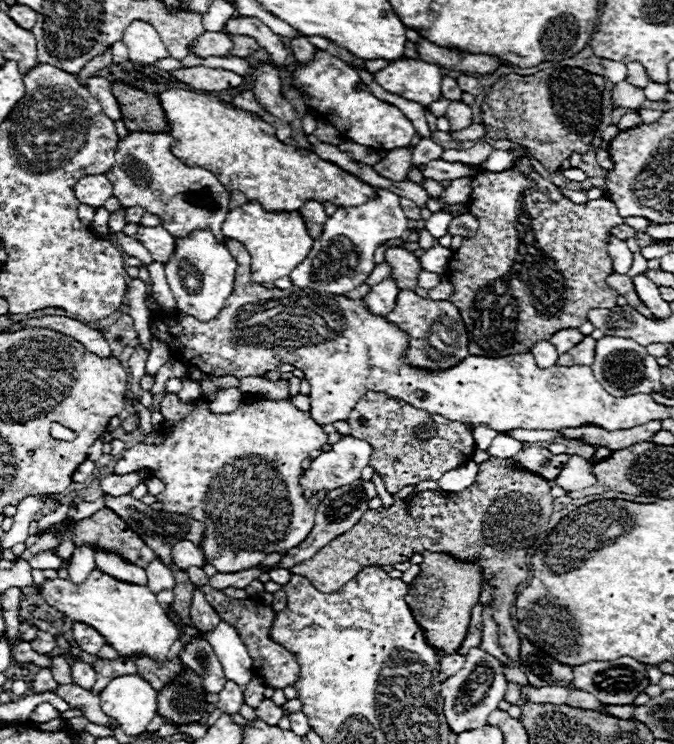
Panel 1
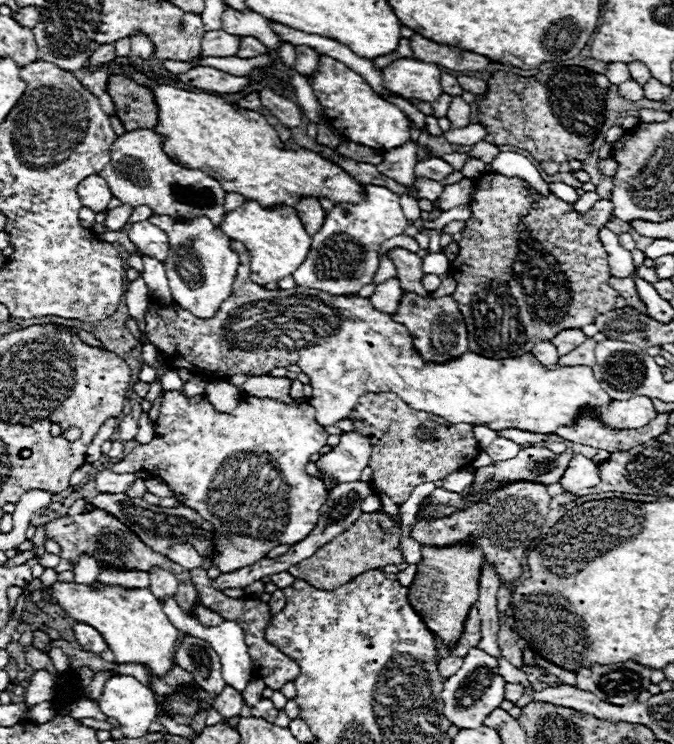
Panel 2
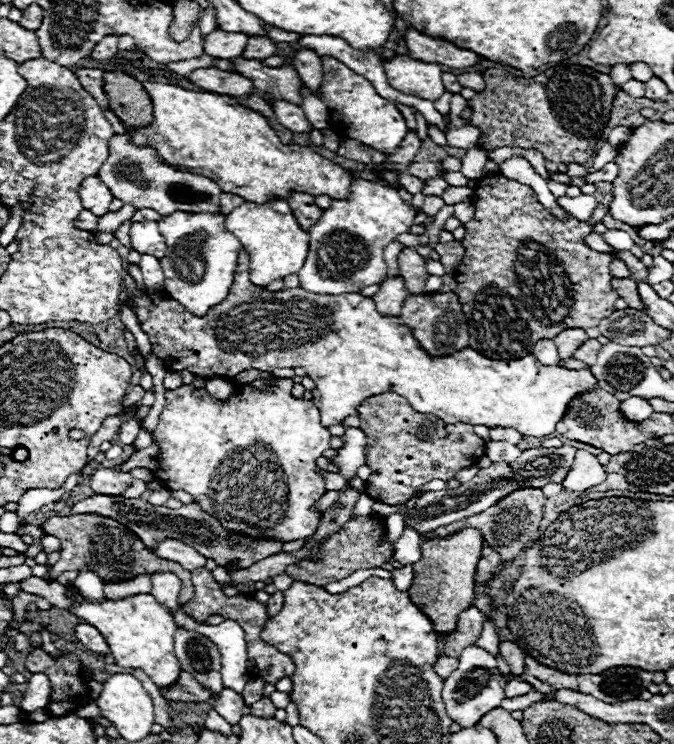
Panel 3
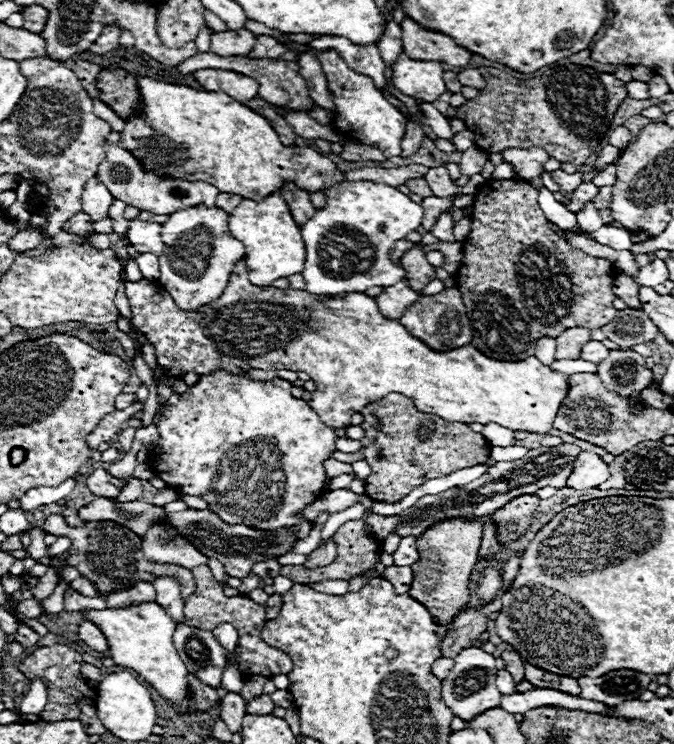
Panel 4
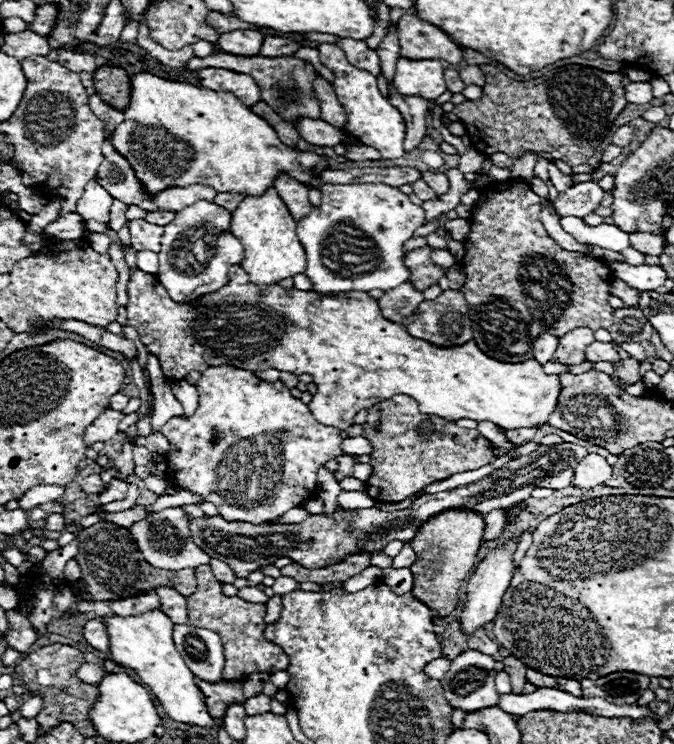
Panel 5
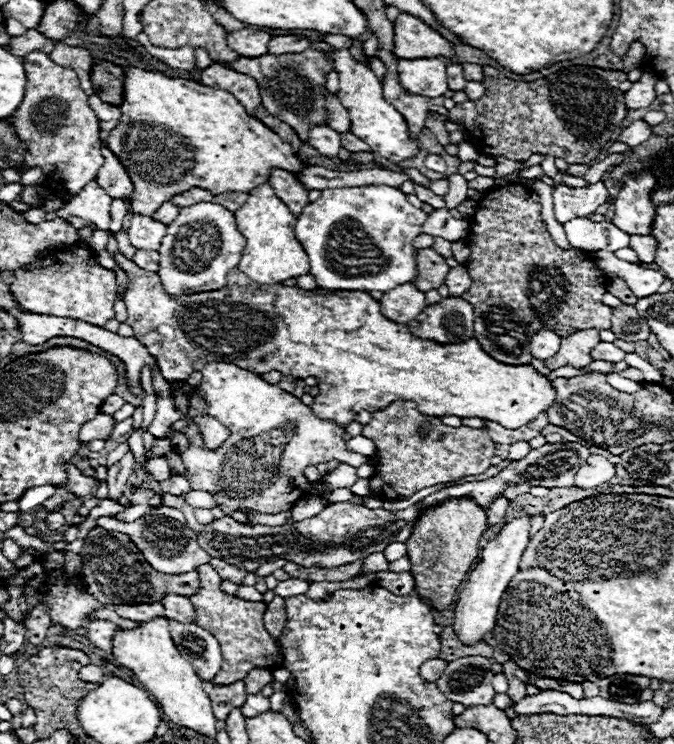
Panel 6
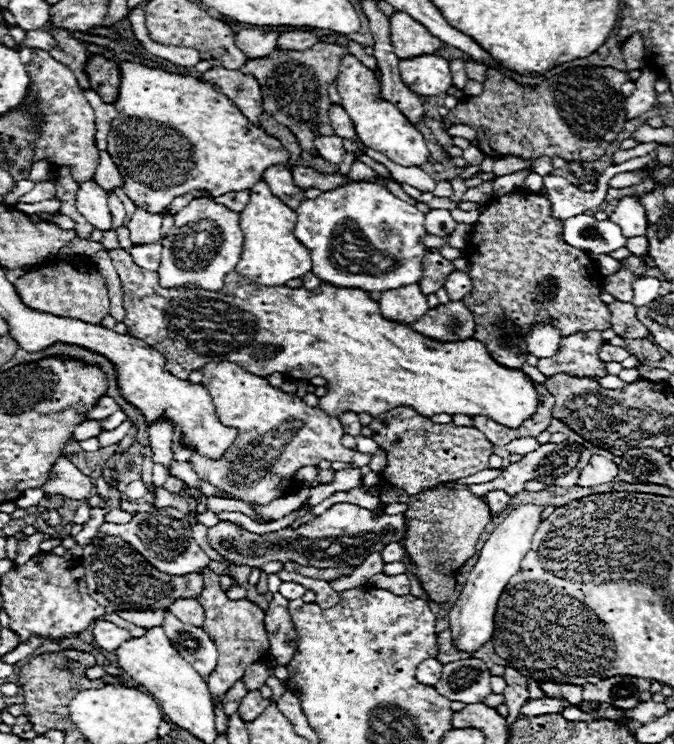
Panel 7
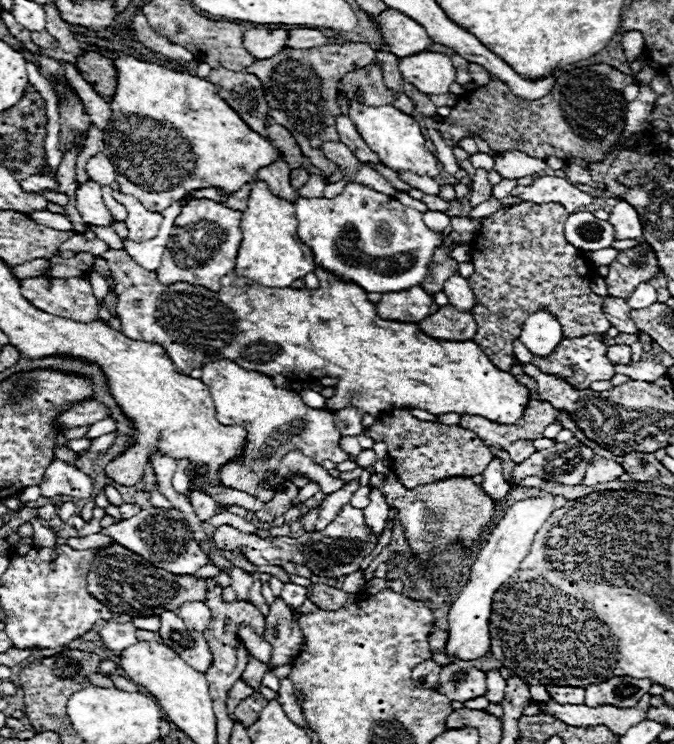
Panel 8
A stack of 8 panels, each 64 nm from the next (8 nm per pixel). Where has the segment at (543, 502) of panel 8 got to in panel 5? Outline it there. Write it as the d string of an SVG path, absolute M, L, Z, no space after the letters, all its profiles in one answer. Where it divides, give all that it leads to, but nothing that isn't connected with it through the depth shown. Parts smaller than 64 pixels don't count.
M512 536L512 538L508 538L508 542L504 542L504 544L496 546L496 548L490 548L486 552L484 560L474 570L474 574L468 578L468 582L466 582L466 594L464 594L464 606L462 606L462 614L458 618L464 632L472 634L478 628L484 628L486 624L494 622L494 618L498 616L498 608L500 608L502 596L504 596L506 588L510 586L512 574L516 570L514 568L514 552L518 548L518 542L520 542L520 538Z

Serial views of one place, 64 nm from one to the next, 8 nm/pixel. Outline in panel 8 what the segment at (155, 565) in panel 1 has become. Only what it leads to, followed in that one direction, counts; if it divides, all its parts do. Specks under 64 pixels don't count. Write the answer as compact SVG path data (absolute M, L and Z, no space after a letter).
M188 602L180 608L178 616L184 620L184 624L188 624L188 628L196 628L196 632L206 634L208 624L210 624L210 608L200 604L200 602Z

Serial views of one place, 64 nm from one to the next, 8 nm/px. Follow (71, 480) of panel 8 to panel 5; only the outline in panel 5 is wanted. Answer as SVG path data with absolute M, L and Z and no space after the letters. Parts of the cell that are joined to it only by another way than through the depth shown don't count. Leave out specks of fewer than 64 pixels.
M92 474L92 476L84 478L82 484L80 484L80 488L82 488L82 492L86 492L86 494L100 494L100 492L102 492L100 474Z

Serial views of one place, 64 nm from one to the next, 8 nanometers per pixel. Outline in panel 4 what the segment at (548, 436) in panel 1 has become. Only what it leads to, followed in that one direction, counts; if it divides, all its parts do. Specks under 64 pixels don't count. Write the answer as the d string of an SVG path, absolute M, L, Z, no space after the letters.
M484 424L482 434L488 436L488 444L492 446L512 446L514 440L514 432L508 428L502 428L498 424Z

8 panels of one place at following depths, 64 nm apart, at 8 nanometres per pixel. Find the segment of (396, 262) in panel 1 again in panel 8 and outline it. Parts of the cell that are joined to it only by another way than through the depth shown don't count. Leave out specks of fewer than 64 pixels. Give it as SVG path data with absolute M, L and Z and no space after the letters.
M442 246L434 252L434 264L430 266L430 272L428 272L428 280L424 280L420 286L428 292L428 294L436 294L442 290L444 282L458 274L458 262L450 256L452 252L452 246Z

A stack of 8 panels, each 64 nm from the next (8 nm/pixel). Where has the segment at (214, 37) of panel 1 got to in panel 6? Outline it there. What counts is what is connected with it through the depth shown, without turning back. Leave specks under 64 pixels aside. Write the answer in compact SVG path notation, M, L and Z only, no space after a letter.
M242 28L238 32L232 32L226 40L232 46L232 50L236 50L240 56L256 58L256 56L268 54L268 42L270 42L270 38L272 36L268 32Z

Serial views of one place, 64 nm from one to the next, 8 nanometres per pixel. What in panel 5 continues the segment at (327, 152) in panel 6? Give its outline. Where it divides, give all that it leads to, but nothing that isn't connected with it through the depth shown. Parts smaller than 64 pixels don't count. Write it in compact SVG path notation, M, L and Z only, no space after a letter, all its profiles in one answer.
M302 118L298 122L298 134L310 142L312 146L328 146L328 148L334 148L336 144L340 144L340 138L342 138L342 132L336 130L334 126L330 126L328 122L324 120L310 120L310 118Z

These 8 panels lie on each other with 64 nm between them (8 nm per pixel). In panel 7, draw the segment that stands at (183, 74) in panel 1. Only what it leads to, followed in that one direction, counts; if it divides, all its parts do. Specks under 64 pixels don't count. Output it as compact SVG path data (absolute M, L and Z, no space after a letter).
M214 66L206 74L202 74L202 80L210 82L220 94L228 96L252 124L260 126L260 114L264 112L264 108L260 84L254 76L242 74L240 70Z

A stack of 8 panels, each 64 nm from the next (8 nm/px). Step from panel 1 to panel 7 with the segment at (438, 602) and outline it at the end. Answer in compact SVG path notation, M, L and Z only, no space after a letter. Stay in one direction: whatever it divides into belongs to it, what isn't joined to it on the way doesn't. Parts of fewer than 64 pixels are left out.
M440 484L408 496L398 488L382 488L380 500L384 504L406 502L408 510L404 512L406 536L404 546L416 564L416 576L424 592L436 600L446 602L454 592L454 572L476 554L476 544L488 522L492 520L490 506L470 492L468 484Z

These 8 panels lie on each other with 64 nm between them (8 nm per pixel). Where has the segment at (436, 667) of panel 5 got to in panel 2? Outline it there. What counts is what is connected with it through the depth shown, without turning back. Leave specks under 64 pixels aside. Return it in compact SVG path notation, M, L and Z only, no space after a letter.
M444 656L438 660L438 672L442 678L450 678L460 666L462 666L462 658L456 656Z

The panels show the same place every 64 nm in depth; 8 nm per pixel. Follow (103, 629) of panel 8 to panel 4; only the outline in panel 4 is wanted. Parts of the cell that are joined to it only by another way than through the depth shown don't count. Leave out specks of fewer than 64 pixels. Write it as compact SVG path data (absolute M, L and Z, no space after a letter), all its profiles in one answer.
M84 620L80 626L78 626L78 636L82 642L86 642L92 650L98 650L98 652L108 652L108 642L106 642L106 636L102 634L102 630L90 622L90 620Z

